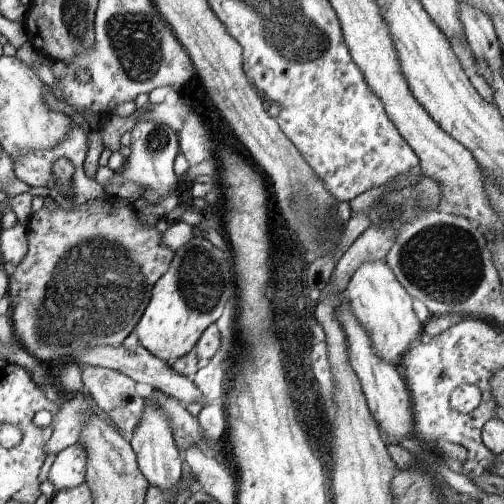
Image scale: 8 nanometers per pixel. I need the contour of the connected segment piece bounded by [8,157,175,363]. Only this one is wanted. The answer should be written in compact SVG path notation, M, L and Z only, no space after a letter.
M60 157L53 164L53 178L54 183L58 183L61 186L60 194L68 200L68 204L75 208L62 208L55 200L47 199L41 210L32 213L32 216L26 225L27 237L28 237L28 250L24 260L20 261L20 264L16 267L15 272L9 277L9 318L11 320L11 327L13 328L14 337L21 341L20 344L32 355L36 360L41 362L54 362L54 360L63 359L66 363L70 360L71 352L74 349L80 349L82 346L96 346L96 345L112 345L113 347L119 347L123 344L124 339L135 330L135 326L141 319L141 316L146 310L148 301L150 300L152 287L160 280L161 276L167 272L168 267L171 265L175 251L168 248L161 240L161 230L163 229L163 223L161 227L157 227L155 230L152 228L142 228L137 223L137 216L140 214L132 203L124 204L123 199L115 197L105 197L104 199L98 199L91 203L84 203L83 205L75 206L74 202L69 196L69 188L72 186L71 178L75 173L74 165L66 158Z

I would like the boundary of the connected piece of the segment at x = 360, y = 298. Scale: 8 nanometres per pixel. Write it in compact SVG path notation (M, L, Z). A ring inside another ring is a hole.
M385 259L369 261L356 269L345 290L351 311L366 329L375 353L388 361L388 364L399 369L404 353L410 350L408 344L414 338L418 339L424 332L424 324L420 322L412 309L413 298L400 284Z

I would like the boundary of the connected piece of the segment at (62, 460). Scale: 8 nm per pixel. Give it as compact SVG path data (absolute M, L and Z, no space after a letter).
M74 443L56 455L48 478L56 490L69 489L82 484L86 472L87 450L80 443Z

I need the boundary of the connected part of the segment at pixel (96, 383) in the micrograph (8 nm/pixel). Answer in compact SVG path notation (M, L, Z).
M90 366L82 367L81 381L103 416L109 414L122 429L135 431L145 405L136 391L136 381L114 369Z

